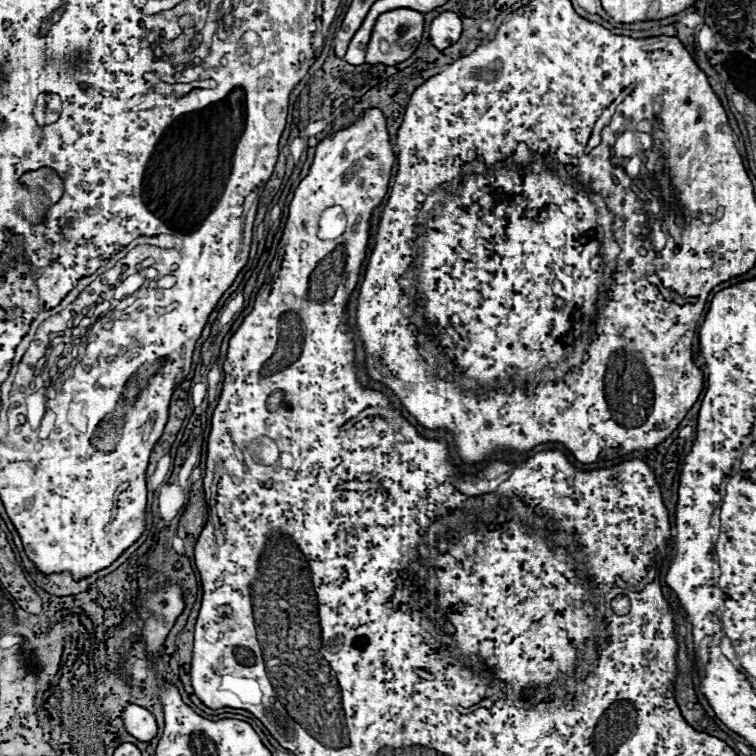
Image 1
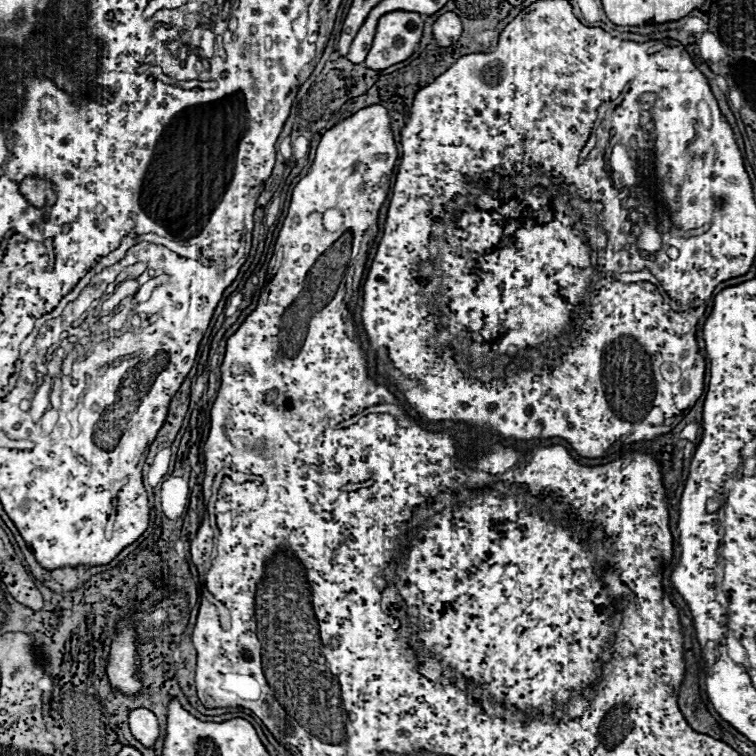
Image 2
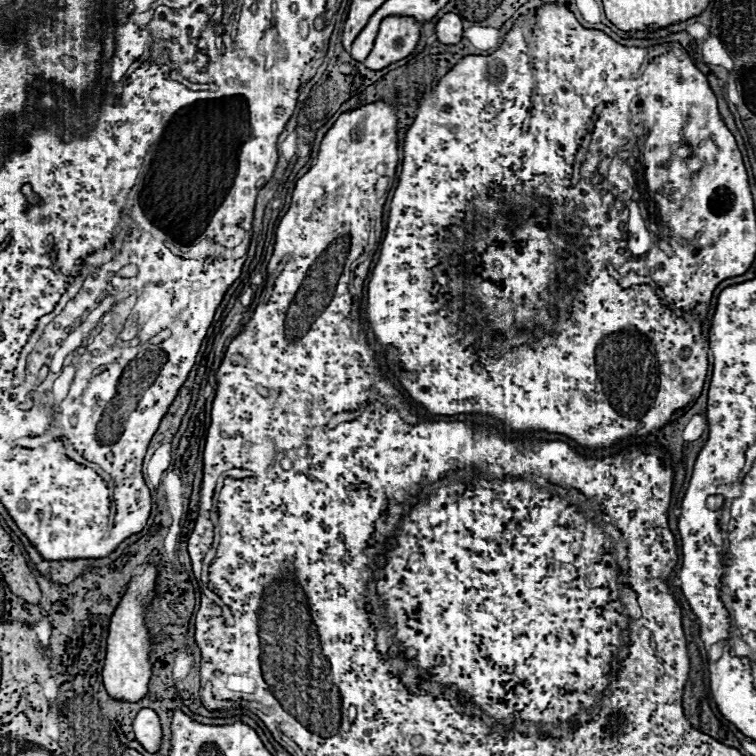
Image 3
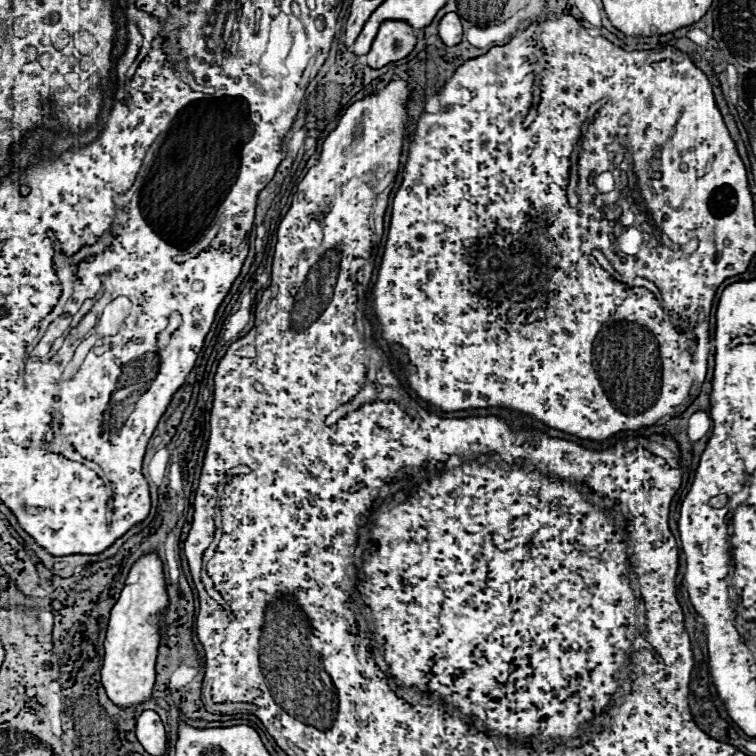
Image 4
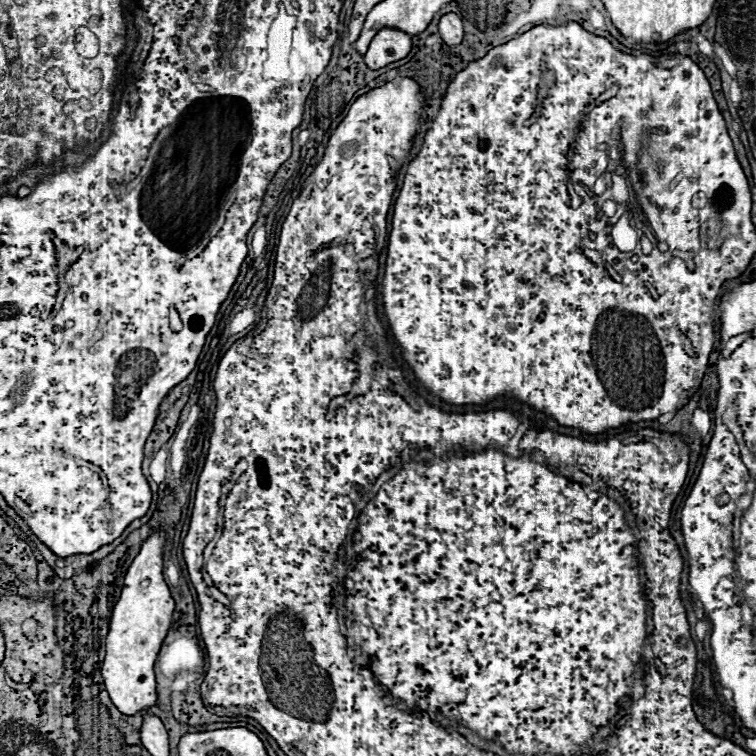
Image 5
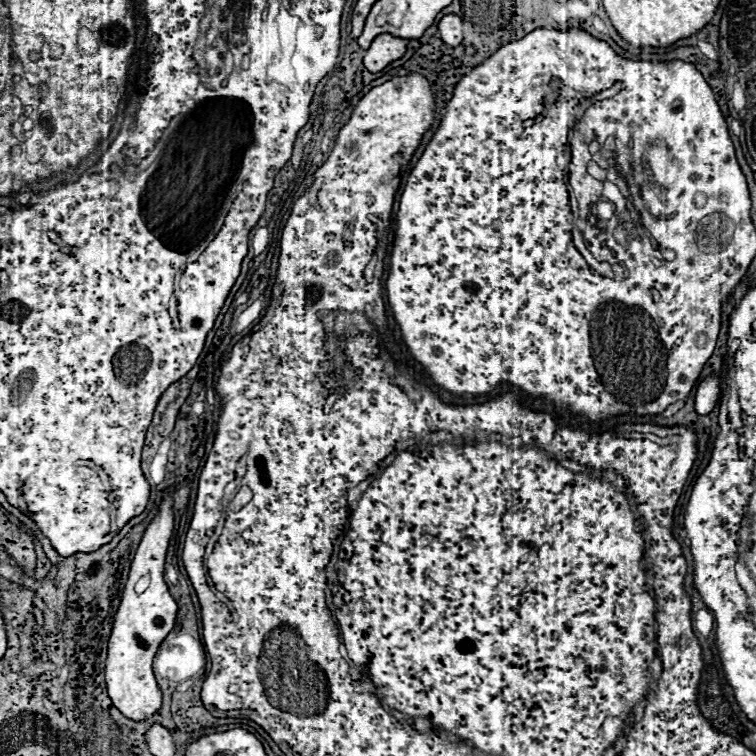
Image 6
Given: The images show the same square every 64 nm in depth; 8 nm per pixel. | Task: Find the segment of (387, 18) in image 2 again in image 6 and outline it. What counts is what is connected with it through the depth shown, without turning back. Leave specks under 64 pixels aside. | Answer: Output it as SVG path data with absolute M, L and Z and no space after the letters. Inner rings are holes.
M380 34L374 38L372 46L366 50L364 56L364 66L368 72L380 72L394 60L402 58L406 52L406 40L390 36L390 34Z

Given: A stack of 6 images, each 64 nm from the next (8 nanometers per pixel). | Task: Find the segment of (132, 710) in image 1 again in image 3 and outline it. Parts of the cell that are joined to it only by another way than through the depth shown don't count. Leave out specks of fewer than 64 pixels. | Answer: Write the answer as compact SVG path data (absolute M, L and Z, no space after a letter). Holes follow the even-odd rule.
M144 708L136 714L134 722L132 722L136 740L148 750L148 752L158 752L160 744L162 744L162 726L160 726L160 718L154 710Z

